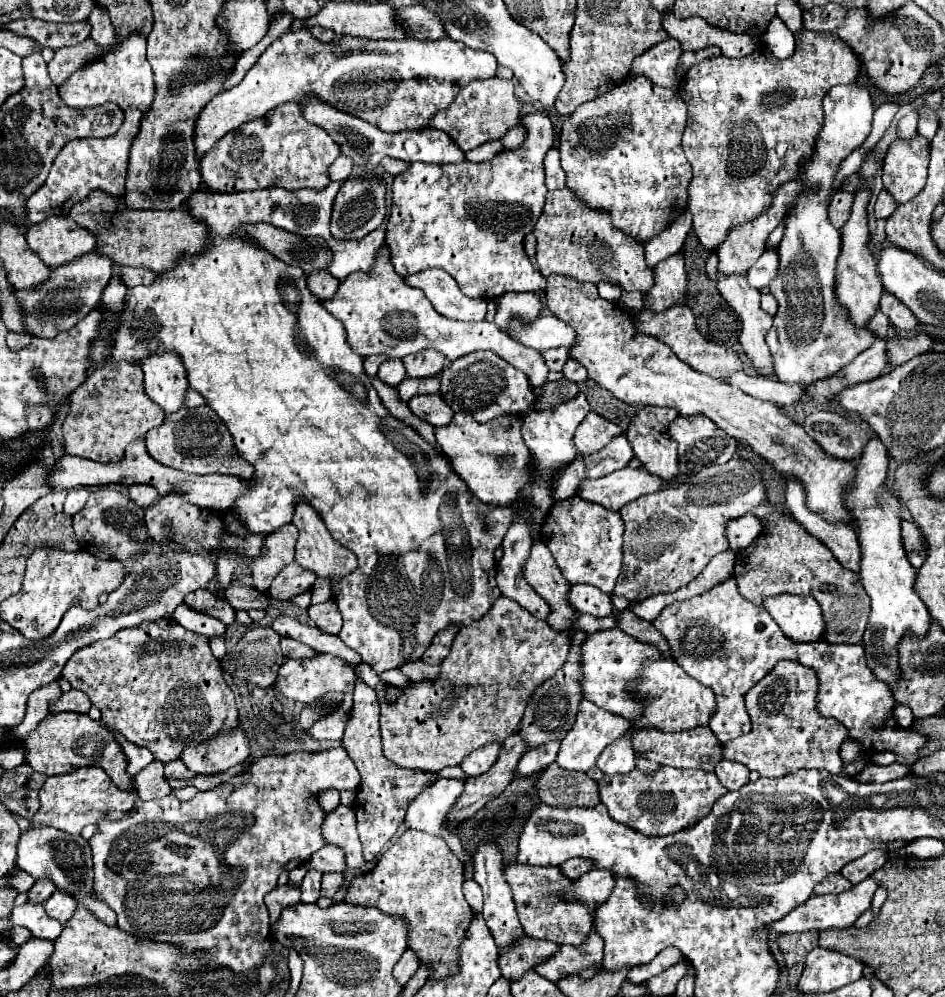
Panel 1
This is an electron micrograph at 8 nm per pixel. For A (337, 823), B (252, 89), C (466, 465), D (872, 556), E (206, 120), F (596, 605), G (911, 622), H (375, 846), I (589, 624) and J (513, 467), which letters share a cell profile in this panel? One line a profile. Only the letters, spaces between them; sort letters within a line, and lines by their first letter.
A
B E
C J
D G
F
H
I

